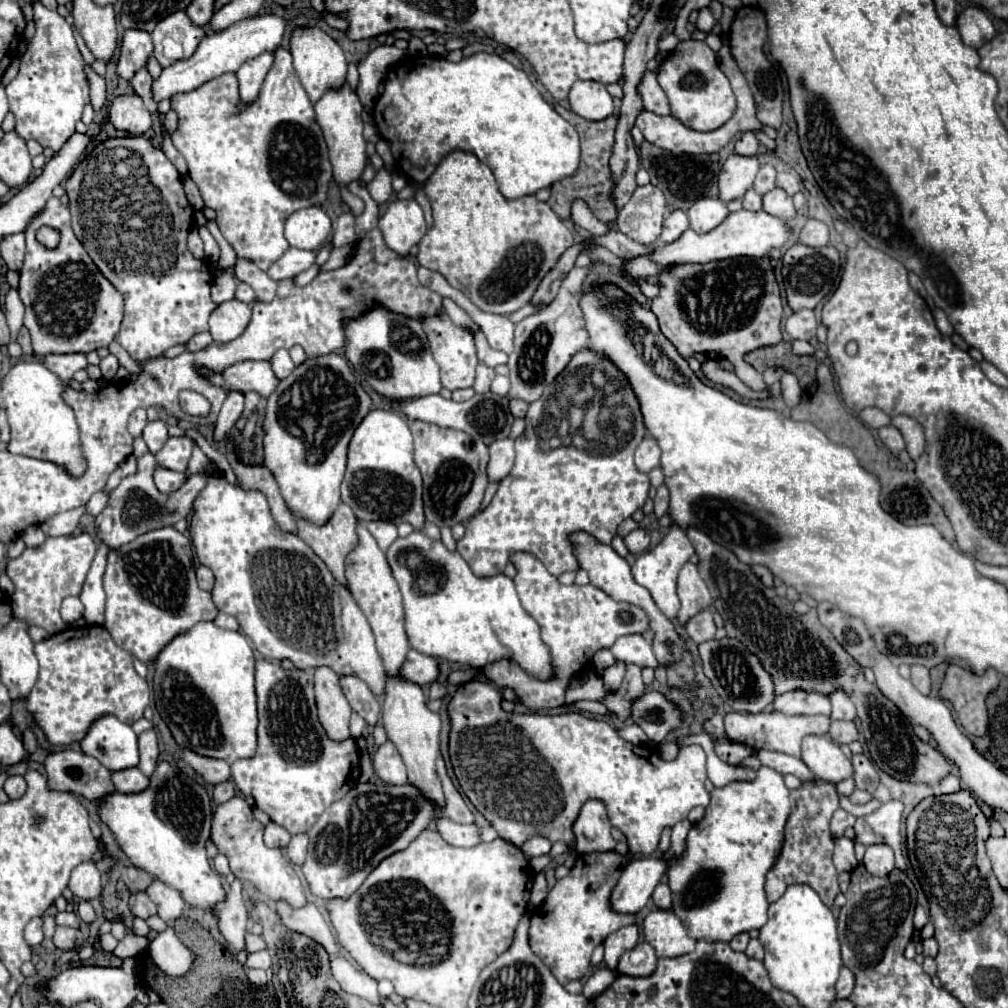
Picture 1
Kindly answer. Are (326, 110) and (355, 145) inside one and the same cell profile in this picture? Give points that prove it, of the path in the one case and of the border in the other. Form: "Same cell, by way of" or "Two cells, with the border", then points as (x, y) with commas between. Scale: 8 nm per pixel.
Same cell, by way of (349, 140)

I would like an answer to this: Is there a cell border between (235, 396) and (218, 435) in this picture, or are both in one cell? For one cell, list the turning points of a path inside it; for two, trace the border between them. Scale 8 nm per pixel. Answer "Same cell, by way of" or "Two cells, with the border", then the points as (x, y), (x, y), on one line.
Same cell, by way of (225, 415)

